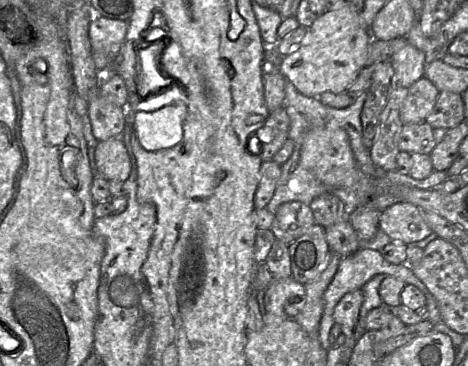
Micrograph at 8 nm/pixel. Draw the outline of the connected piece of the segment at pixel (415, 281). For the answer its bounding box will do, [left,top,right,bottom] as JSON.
[319,228,442,350]

